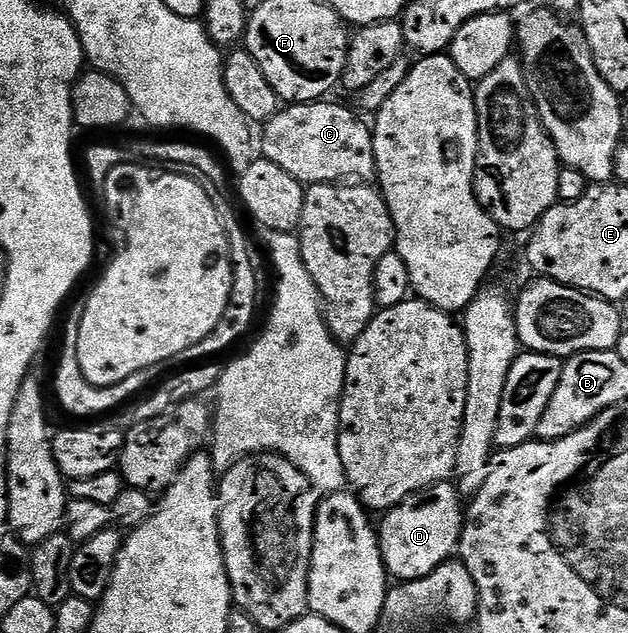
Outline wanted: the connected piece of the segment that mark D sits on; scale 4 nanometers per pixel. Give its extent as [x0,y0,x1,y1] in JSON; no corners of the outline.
[378,483,465,582]

